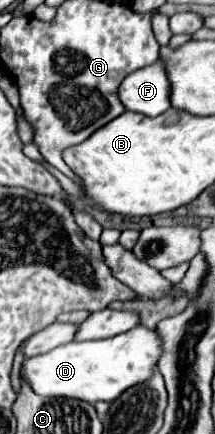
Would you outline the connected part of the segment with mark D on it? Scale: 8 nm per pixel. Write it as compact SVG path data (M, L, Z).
M143 325L121 335L99 341L71 341L49 353L23 361L23 375L35 393L43 397L73 397L87 403L111 403L129 387L151 379L161 355L161 339L157 331Z

